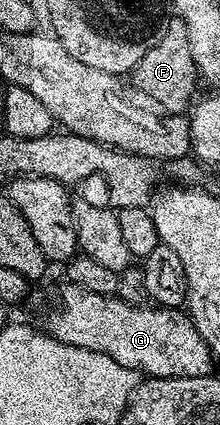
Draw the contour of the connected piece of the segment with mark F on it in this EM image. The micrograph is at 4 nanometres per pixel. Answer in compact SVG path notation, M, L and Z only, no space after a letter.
M177 16L167 21L162 32L162 39L155 47L148 48L144 56L140 56L140 64L128 74L138 90L143 90L159 111L168 114L185 115L195 101L194 89L200 86L200 75L196 68L196 60L192 60L192 44L188 44L188 28Z

